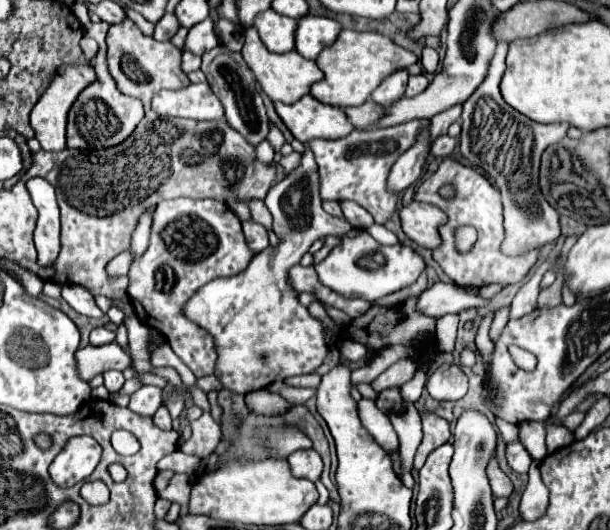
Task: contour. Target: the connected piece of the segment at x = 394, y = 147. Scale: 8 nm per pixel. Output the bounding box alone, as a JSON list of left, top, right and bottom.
[309,119,429,223]

